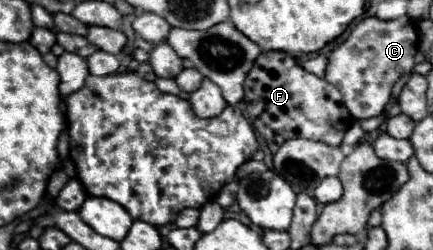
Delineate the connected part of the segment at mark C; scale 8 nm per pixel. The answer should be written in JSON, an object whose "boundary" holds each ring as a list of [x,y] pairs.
{"boundary":[[[401,16],[389,22],[383,22],[379,18],[363,18],[351,30],[349,38],[331,52],[325,80],[339,88],[353,118],[373,118],[385,110],[387,102],[391,100],[395,82],[415,66],[415,52],[417,26],[409,16]]]}

